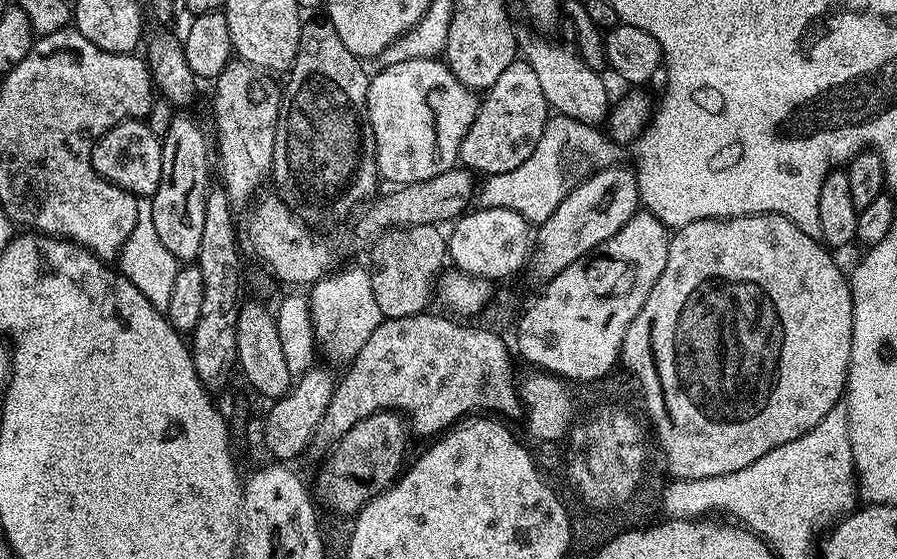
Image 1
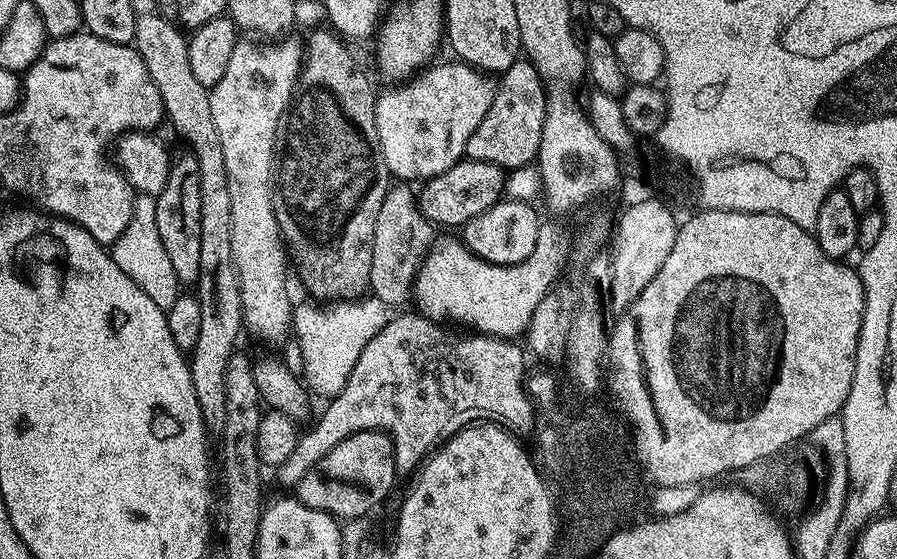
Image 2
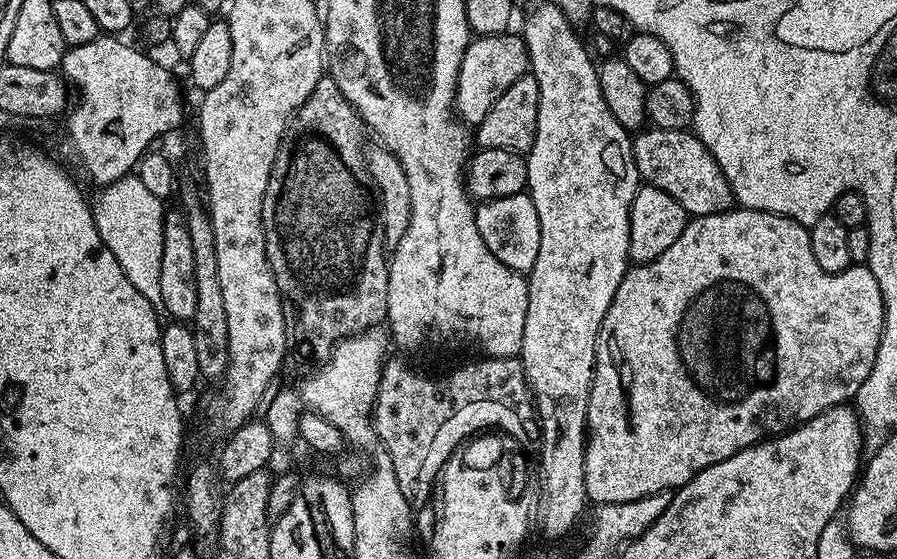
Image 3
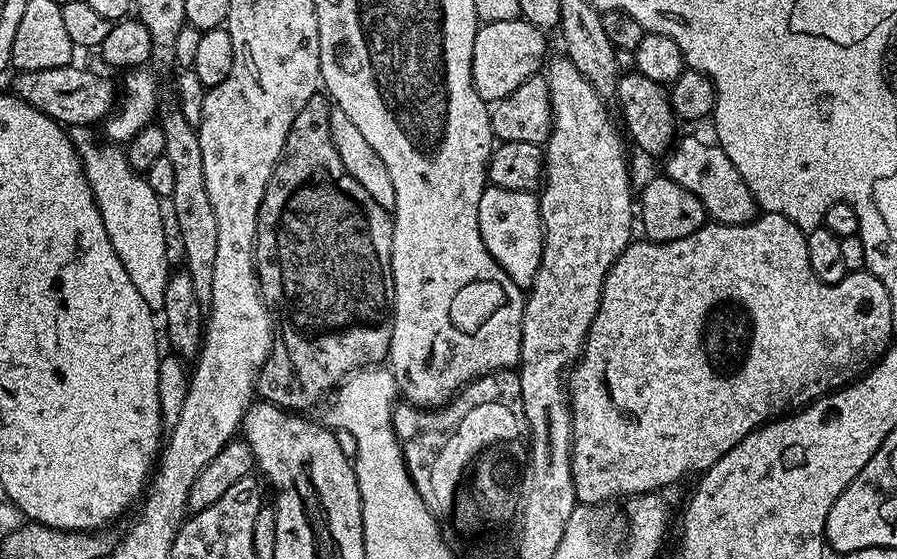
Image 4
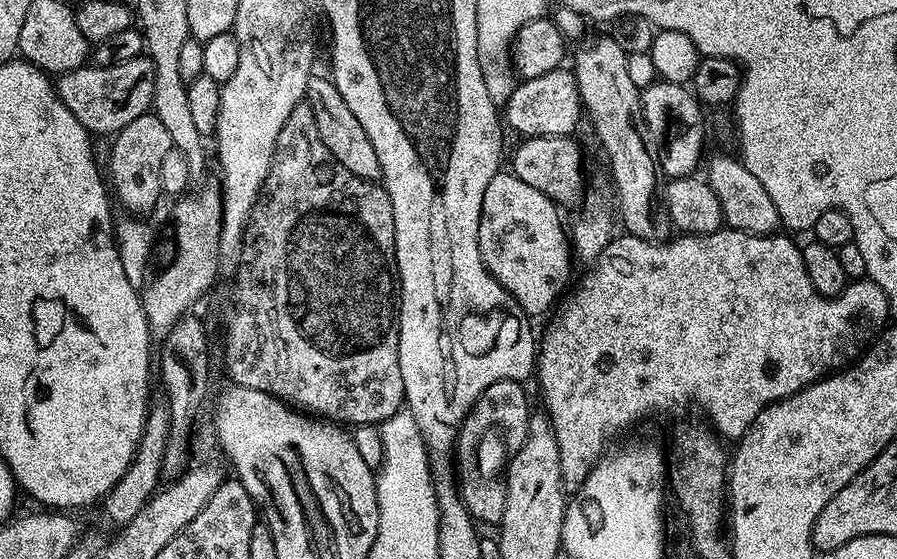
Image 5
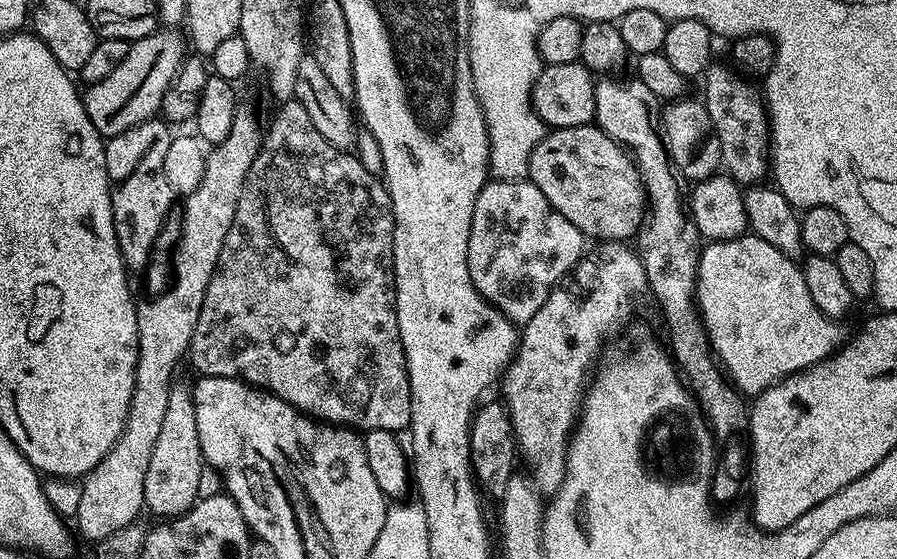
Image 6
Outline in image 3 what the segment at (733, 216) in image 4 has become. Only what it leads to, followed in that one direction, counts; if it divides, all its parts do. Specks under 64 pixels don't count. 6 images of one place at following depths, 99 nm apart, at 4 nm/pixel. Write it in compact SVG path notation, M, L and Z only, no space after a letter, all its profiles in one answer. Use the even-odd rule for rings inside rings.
M645 127L632 136L632 153L641 181L670 194L678 206L686 209L689 217L718 214L733 207L730 182L726 182L726 174L722 174L714 154L706 150L695 131Z

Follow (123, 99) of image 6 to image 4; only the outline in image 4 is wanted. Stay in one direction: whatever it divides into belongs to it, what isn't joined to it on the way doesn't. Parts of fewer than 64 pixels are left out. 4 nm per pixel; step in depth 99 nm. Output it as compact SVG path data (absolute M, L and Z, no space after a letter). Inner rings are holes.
M69 66L66 68L55 68L54 70L38 70L37 72L21 72L15 78L15 95L21 100L27 100L29 104L42 114L54 118L62 126L69 124L86 124L96 126L101 123L113 111L114 105L118 100L118 88L111 84L104 76L99 76L96 72L91 72L88 68L76 68Z

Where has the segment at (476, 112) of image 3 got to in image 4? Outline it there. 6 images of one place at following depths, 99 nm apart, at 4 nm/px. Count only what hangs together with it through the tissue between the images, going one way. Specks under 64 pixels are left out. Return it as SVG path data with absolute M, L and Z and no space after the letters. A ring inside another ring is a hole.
M519 18L481 23L476 29L472 55L472 81L480 97L486 102L501 100L514 94L522 82L537 75L545 67L549 55L548 40L544 36L547 36L545 29Z

